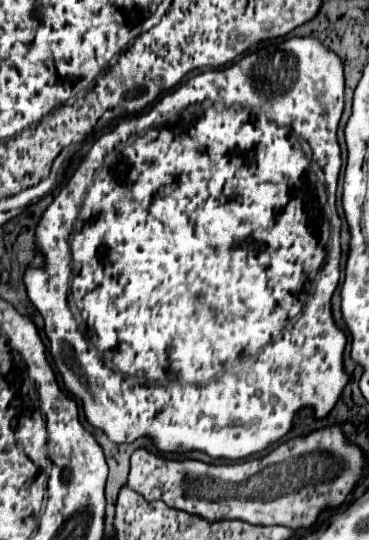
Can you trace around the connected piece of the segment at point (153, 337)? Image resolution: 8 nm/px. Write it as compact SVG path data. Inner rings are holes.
M293 37L277 45L267 45L229 67L199 73L173 93L165 95L147 115L125 119L115 131L97 139L69 177L67 185L43 213L37 225L37 247L45 253L45 267L27 267L27 295L44 319L44 331L51 341L51 355L55 357L55 365L65 387L81 399L87 421L95 429L103 429L113 443L131 443L137 437L151 437L163 453L197 449L209 453L213 459L245 459L281 439L291 429L291 419L297 411L309 407L315 411L315 417L325 417L337 403L345 383L349 381L343 371L343 349L347 337L331 317L331 295L337 289L341 275L342 221L336 210L336 190L341 169L337 125L343 113L343 89L345 79L341 59L313 37ZM199 103L209 105L205 113L197 117L193 115L193 119L183 117L183 111L189 105ZM303 145L309 145L309 155ZM311 163L321 169L323 179L311 169ZM317 273L319 279L313 281ZM69 291L73 291L73 299L81 309L81 325L71 315L71 307L65 311ZM109 367L121 375L121 381L109 381Z

